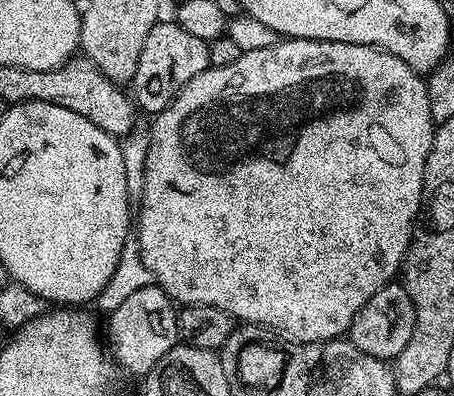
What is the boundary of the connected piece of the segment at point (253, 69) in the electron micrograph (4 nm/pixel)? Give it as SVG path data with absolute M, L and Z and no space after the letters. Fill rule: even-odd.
M279 39L272 47L260 47L260 51L248 51L242 53L236 63L228 63L228 67L211 67L205 69L196 79L192 79L172 99L168 107L153 114L152 124L149 126L150 146L147 149L147 163L144 170L144 183L140 200L142 206L136 209L136 240L140 259L144 267L149 271L151 278L156 284L170 296L171 301L182 305L211 305L220 307L231 318L242 323L260 325L277 331L299 342L317 342L319 339L330 339L343 331L349 330L350 320L355 311L369 298L378 286L395 280L396 274L402 265L402 259L406 254L406 248L410 245L410 235L414 232L414 222L418 211L422 207L422 179L424 177L424 163L428 157L428 151L434 138L436 124L429 113L428 91L423 74L417 73L404 59L396 55L386 53L382 49L375 49L372 45L357 45L356 43L336 43L335 41L309 41L308 39Z

